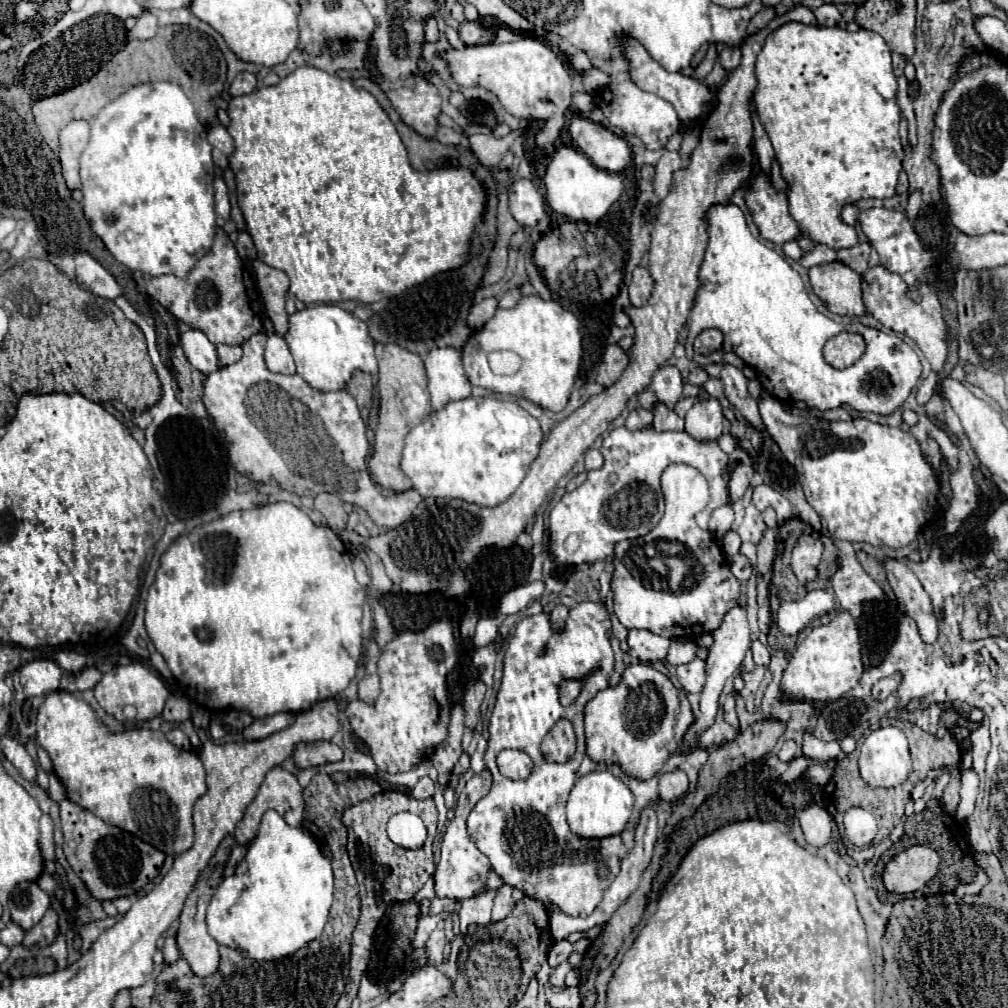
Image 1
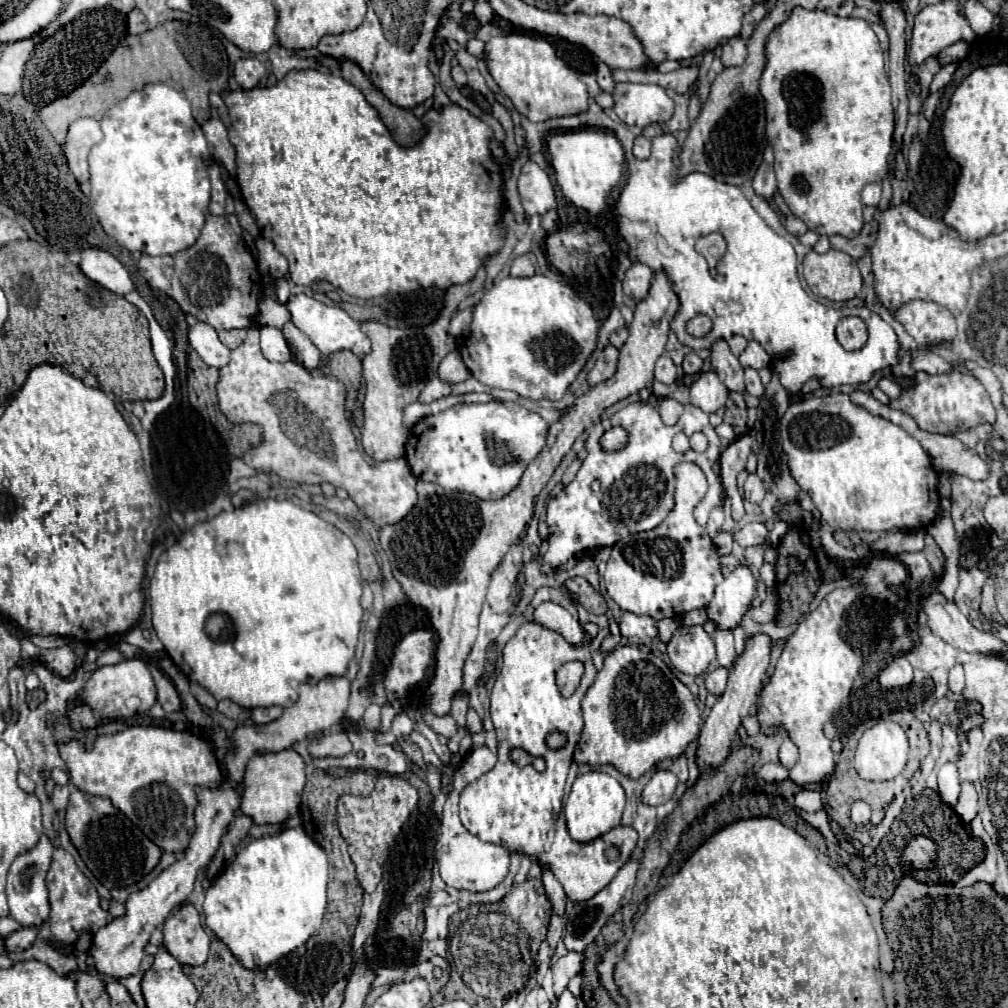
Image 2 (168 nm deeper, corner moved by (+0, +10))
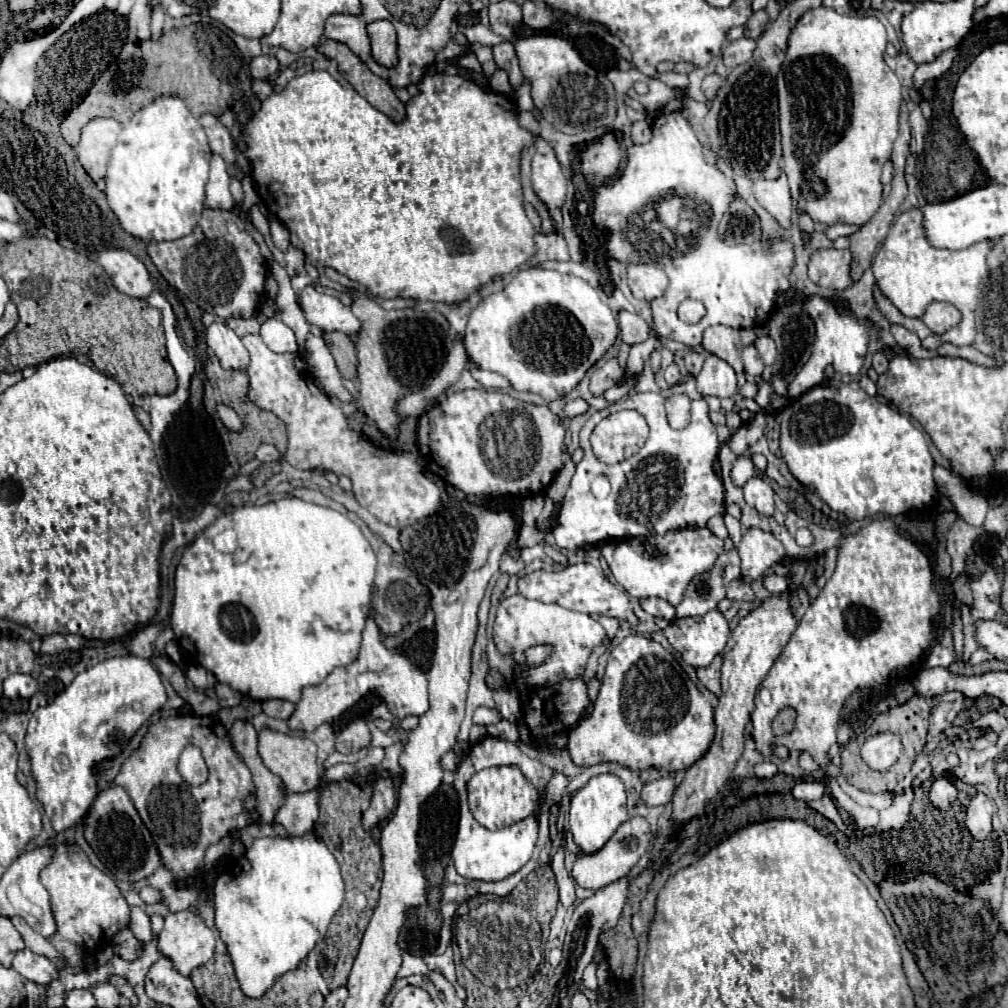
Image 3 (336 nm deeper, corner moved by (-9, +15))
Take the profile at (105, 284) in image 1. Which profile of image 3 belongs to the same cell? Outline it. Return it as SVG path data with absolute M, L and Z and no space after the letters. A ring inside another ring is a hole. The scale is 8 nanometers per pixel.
M105 250L99 254L99 264L111 276L113 286L131 298L147 298L153 292L153 282L147 268L127 250Z

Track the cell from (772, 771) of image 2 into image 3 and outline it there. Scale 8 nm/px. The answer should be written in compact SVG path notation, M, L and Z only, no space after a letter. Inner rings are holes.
M765 760L765 762L761 762L761 764L755 764L753 772L755 772L757 778L773 778L773 776L777 774L777 766L775 766L773 762Z

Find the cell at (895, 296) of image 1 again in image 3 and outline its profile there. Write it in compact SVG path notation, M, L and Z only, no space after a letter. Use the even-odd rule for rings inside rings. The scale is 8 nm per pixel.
M933 302L929 304L927 312L921 318L935 334L943 334L947 330L951 330L953 326L957 326L961 322L961 312L945 302Z

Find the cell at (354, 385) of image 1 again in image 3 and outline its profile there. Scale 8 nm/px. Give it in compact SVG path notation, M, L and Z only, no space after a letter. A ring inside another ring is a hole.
M323 332L323 338L335 358L335 364L343 378L357 378L357 350L353 340L343 332Z

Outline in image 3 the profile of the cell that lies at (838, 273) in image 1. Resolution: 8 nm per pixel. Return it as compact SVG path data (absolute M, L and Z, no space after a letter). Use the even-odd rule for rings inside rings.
M817 250L809 262L809 278L821 288L845 290L853 284L853 280L849 280L849 264L849 250Z

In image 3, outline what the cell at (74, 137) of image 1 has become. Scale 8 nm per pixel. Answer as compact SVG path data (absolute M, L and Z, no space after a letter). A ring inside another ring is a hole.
M95 118L83 128L81 142L77 146L77 156L85 172L95 182L105 176L107 162L113 146L117 144L119 132L121 124L113 118Z

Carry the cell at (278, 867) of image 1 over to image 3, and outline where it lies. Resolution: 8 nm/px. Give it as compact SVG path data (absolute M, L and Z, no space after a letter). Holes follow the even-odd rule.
M313 832L291 838L257 838L239 864L241 868L225 872L215 882L215 926L227 946L243 994L261 998L277 978L295 970L323 940L333 914L345 898L345 884L335 856Z

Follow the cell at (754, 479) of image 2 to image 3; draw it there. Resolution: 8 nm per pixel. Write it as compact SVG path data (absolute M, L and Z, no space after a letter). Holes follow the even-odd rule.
M753 476L745 488L743 488L743 494L745 494L745 502L755 508L759 514L765 514L765 516L773 516L777 512L775 508L775 492L773 488L763 480L763 478L757 478Z

